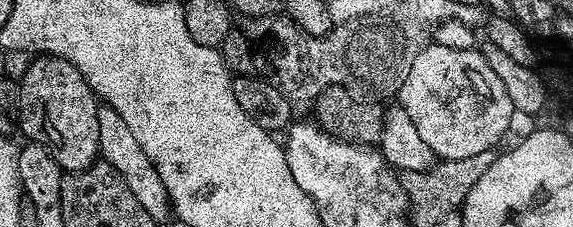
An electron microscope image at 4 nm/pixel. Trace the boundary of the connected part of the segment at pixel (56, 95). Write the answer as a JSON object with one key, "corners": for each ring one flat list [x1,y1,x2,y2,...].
{"corners":[[49,54,39,55,38,60,34,60,26,68,26,73,20,76,18,86,20,88,20,108,16,119,17,127,22,127,22,132,26,135,27,141,44,146,56,158,63,173,79,172,88,165,99,159,100,153,100,118,98,109,100,101,94,95,94,91,88,86,84,74,72,66,62,56,52,56]]}

